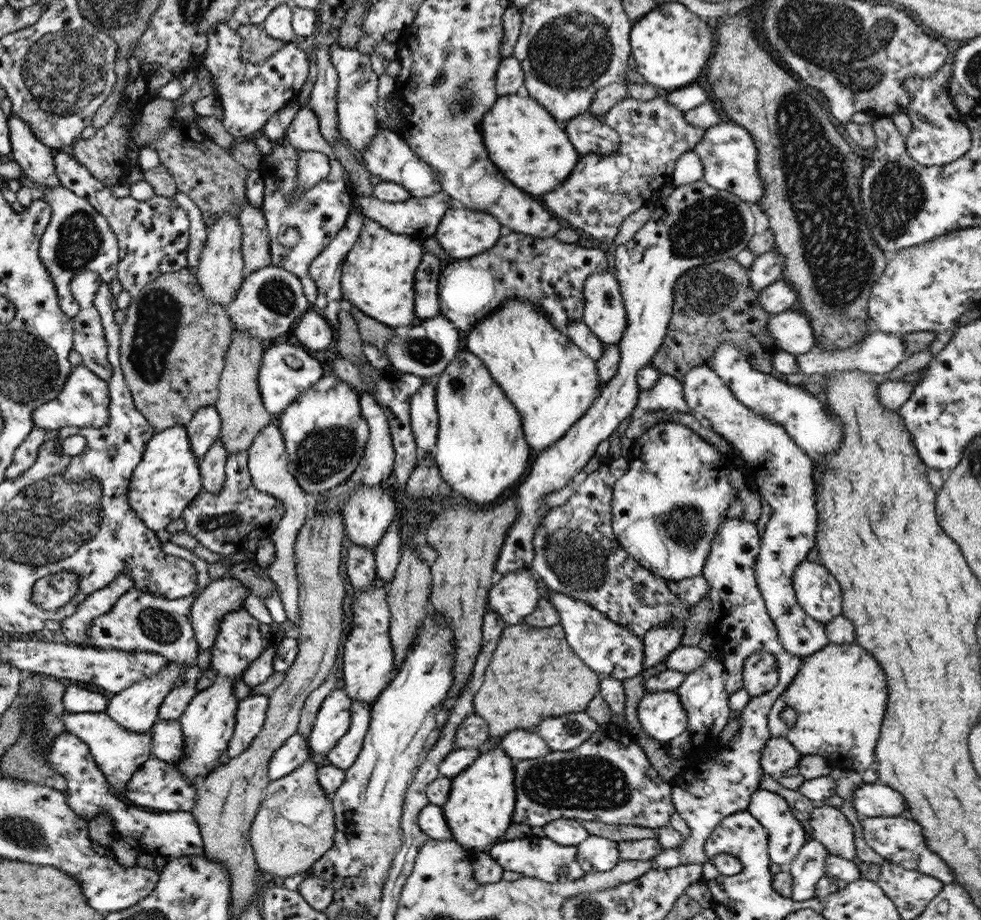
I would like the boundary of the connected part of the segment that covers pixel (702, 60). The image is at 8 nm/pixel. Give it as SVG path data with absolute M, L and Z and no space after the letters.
M679 2L657 4L648 14L633 24L629 43L638 72L648 84L670 91L693 84L704 72L714 48L713 26L702 21Z

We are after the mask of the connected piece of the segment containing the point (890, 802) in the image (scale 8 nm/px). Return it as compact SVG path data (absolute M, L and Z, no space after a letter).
M880 782L863 783L853 792L854 808L860 817L906 816L902 793Z

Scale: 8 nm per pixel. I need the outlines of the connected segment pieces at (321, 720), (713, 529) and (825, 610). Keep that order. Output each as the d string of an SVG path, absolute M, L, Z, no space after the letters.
M341 685L324 699L309 734L311 754L328 754L348 732L353 701Z
M668 420L667 422L657 422L654 427L650 427L642 437L632 444L630 450L630 458L628 470L615 482L613 488L613 500L612 500L612 515L613 515L613 533L618 539L620 545L622 545L631 557L634 557L640 566L647 568L651 573L657 574L659 577L664 578L665 582L673 586L675 582L684 580L684 578L694 578L703 573L703 568L708 558L711 542L716 537L717 528L719 524L726 518L727 510L730 508L730 504L734 500L738 500L738 492L730 482L727 480L727 475L734 467L743 467L738 458L728 450L723 450L719 445L715 443L711 444L704 441L698 434L695 434L690 428L682 426L682 424L673 423Z
M802 561L791 579L798 604L814 620L826 624L843 614L841 586L820 562Z

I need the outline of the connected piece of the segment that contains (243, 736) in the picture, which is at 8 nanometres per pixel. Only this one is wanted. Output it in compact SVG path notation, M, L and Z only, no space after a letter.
M250 695L239 700L237 710L236 732L229 742L228 756L237 757L245 752L264 728L268 714L269 697Z

